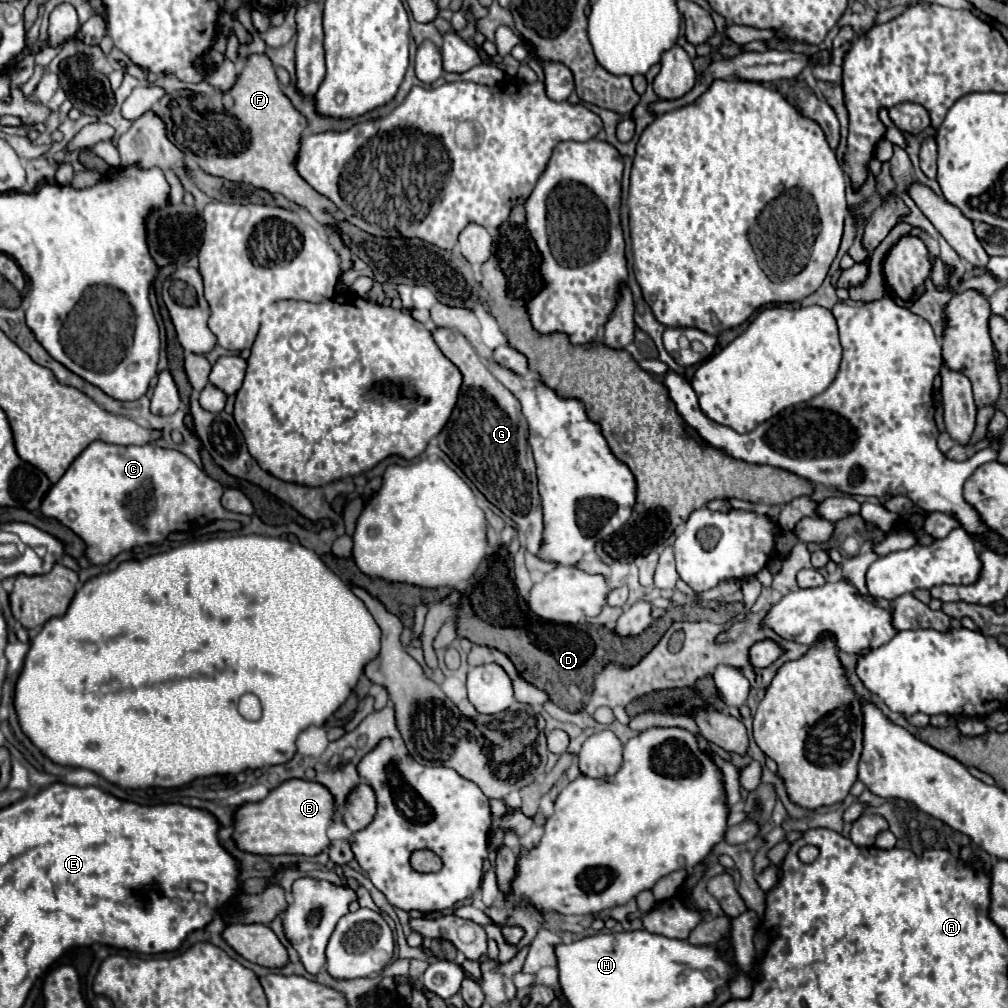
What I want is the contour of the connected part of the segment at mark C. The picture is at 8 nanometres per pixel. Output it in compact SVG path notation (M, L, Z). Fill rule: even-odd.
M92 442L72 464L70 468L66 470L66 474L50 488L48 496L42 500L42 514L48 516L48 518L56 518L58 522L62 522L64 526L68 526L74 534L78 534L82 538L82 542L86 544L86 558L90 564L108 564L110 558L114 558L116 554L120 552L126 552L126 550L132 550L136 546L144 546L144 544L154 544L154 542L162 542L162 538L166 538L170 532L178 532L178 530L192 530L194 526L206 526L208 522L212 520L236 520L240 524L250 524L250 516L244 516L244 514L234 514L234 512L228 512L222 508L220 504L220 498L222 498L222 492L224 488L212 480L210 476L206 476L188 456L184 456L182 452L178 450L170 450L170 448L158 448L154 444L144 444L144 446L116 446L116 444L106 444L106 442Z

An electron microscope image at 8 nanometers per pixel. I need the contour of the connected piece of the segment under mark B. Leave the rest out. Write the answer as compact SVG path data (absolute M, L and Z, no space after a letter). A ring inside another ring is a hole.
M286 780L260 802L242 804L234 814L234 842L250 854L304 854L314 856L328 848L326 828L334 814L332 794L316 782Z

